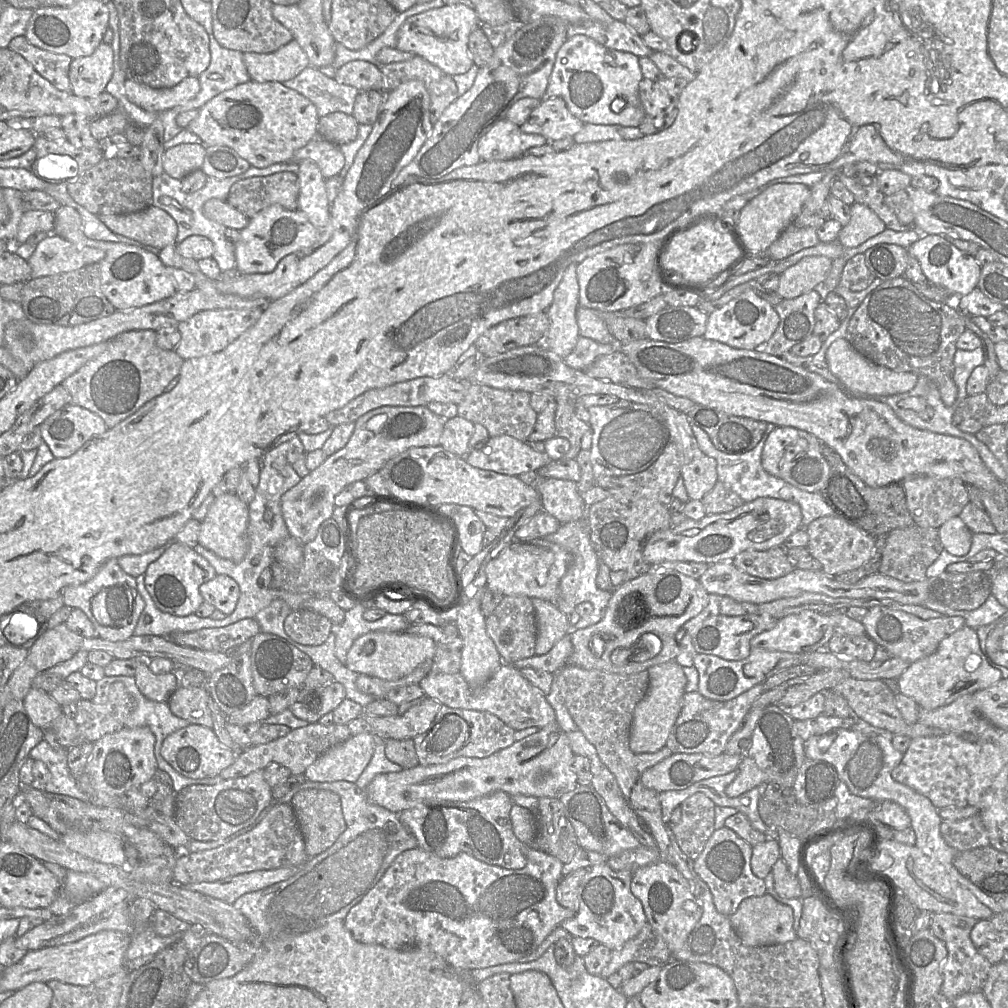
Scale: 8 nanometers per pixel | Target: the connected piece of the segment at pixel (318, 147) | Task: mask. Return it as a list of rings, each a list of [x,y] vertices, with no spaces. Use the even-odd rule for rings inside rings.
[[[319,133],[295,151],[292,161],[300,162],[305,159],[314,161],[325,179],[338,175],[345,164],[340,146],[327,141]]]

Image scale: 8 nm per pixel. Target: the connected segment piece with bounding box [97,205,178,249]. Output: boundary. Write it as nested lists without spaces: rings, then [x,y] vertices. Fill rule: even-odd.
[[[154,205],[135,213],[124,215],[97,215],[111,231],[162,249],[176,244],[176,221],[164,210]]]

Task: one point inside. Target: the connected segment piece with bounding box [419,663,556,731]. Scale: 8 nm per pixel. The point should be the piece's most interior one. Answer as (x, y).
(508, 695)

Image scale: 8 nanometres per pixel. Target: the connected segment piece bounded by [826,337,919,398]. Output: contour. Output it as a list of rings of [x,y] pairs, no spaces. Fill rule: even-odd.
[[[845,337],[836,339],[830,345],[826,352],[826,362],[831,373],[840,380],[842,388],[849,394],[862,398],[908,392],[916,386],[919,377],[912,372],[895,372],[885,366],[875,364],[856,351]]]

